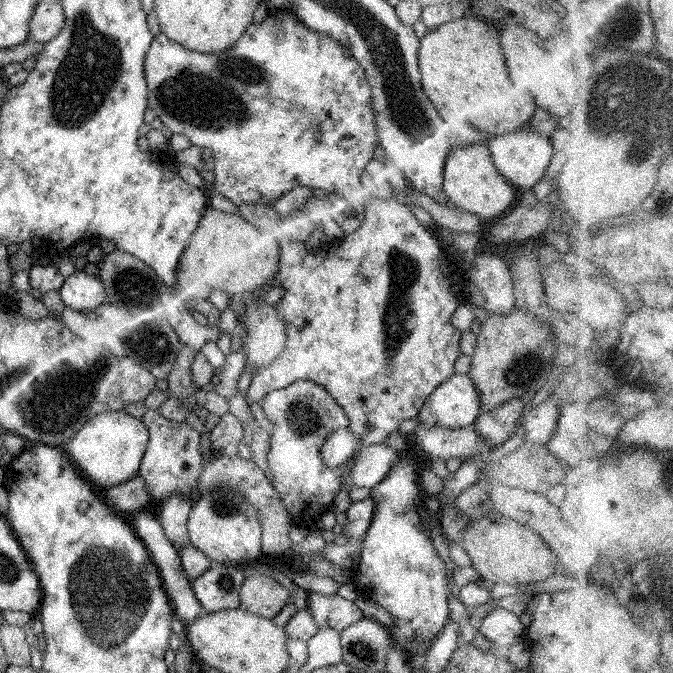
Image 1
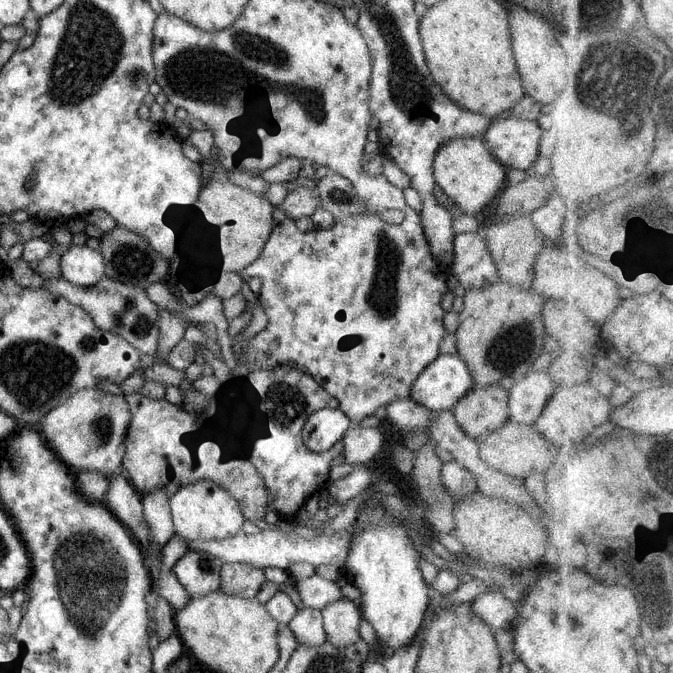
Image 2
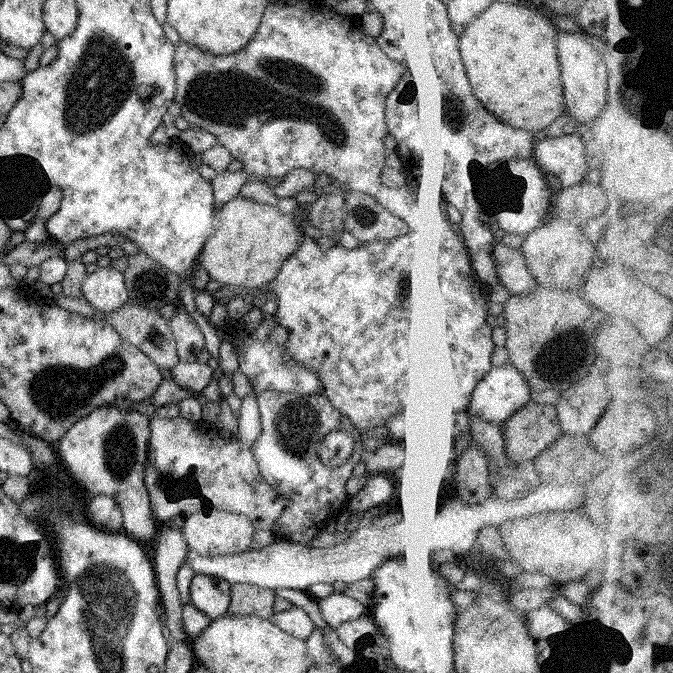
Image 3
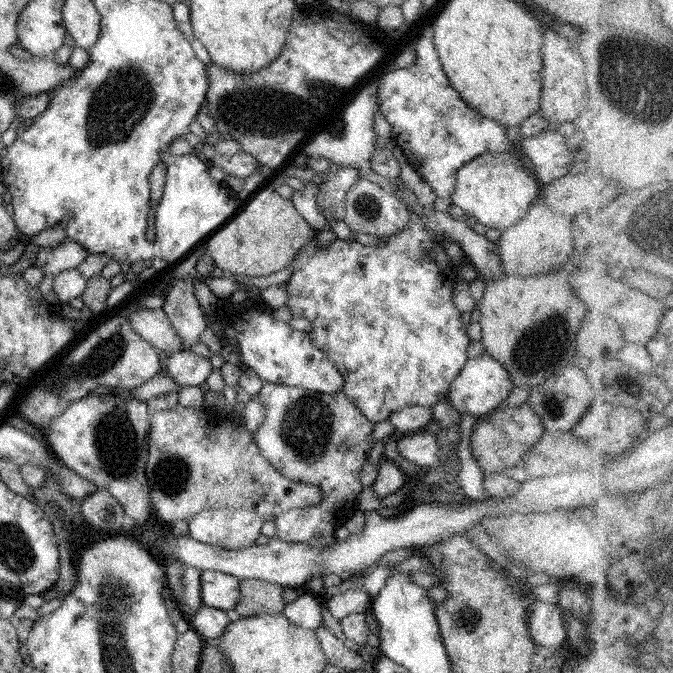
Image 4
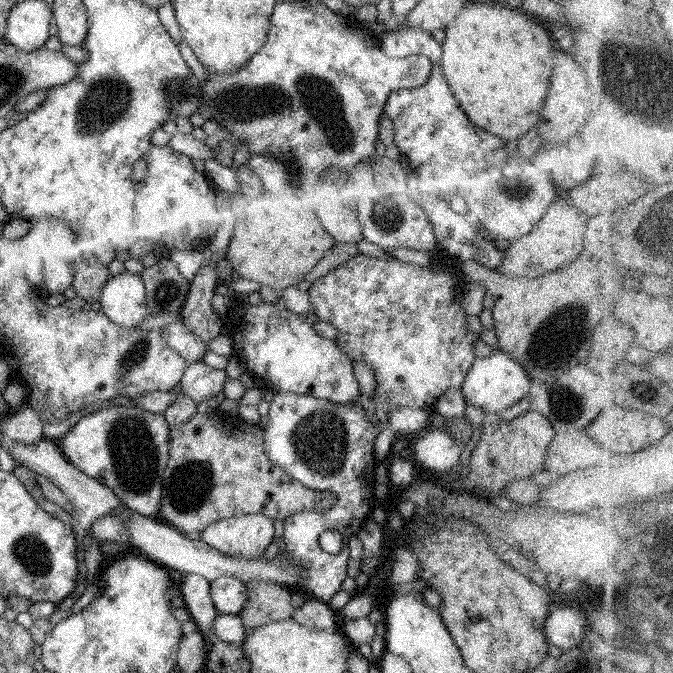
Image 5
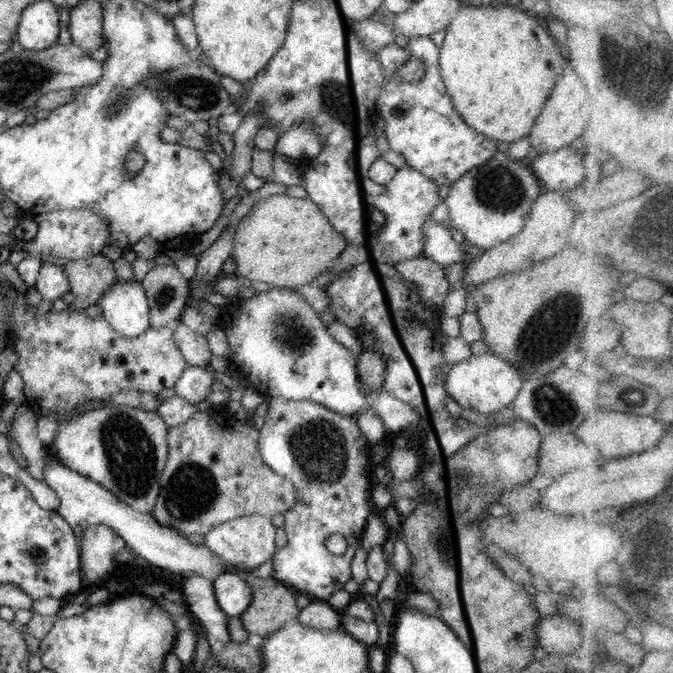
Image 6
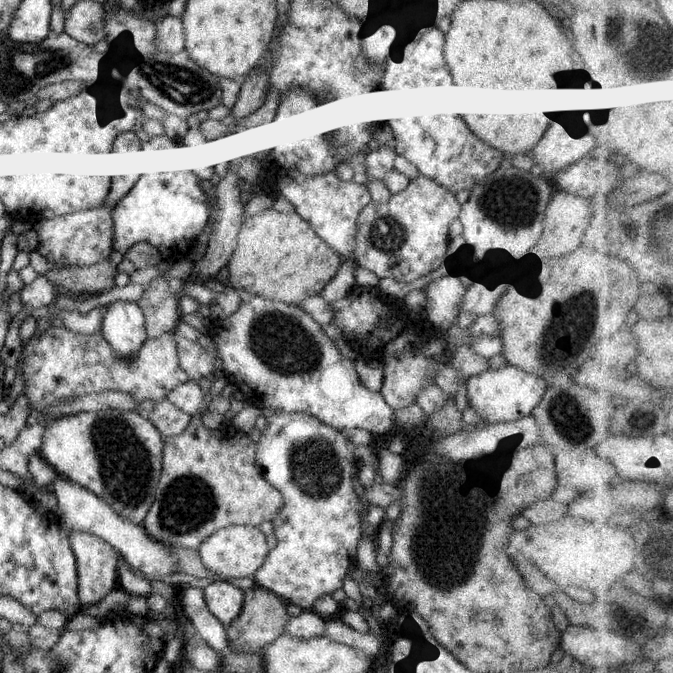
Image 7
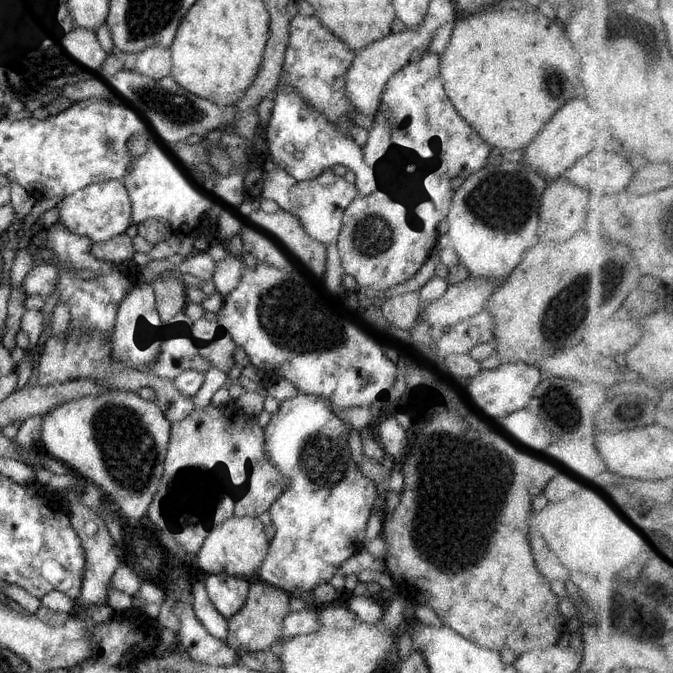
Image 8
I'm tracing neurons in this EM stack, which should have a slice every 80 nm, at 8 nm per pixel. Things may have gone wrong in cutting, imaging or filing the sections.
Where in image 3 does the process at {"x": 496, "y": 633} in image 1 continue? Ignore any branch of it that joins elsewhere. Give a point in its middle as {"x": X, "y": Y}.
{"x": 548, "y": 628}

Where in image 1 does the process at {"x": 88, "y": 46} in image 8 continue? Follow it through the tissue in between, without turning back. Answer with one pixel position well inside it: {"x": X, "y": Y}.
{"x": 48, "y": 19}

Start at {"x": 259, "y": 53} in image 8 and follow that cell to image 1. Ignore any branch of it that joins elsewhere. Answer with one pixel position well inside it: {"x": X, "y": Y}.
{"x": 205, "y": 2}

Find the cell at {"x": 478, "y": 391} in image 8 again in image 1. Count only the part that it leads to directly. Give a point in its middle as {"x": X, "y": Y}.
{"x": 456, "y": 405}

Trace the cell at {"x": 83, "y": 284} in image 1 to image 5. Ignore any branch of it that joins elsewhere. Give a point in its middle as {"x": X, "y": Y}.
{"x": 123, "y": 300}

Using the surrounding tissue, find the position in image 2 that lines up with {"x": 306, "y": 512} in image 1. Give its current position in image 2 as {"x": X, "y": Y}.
{"x": 291, "y": 492}

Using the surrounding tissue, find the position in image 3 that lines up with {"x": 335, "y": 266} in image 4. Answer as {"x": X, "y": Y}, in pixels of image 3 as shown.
{"x": 331, "y": 274}

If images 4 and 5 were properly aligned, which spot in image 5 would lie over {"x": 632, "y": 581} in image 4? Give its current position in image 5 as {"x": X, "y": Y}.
{"x": 640, "y": 582}

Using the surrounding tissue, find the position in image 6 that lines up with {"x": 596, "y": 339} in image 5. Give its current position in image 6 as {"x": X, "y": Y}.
{"x": 580, "y": 342}

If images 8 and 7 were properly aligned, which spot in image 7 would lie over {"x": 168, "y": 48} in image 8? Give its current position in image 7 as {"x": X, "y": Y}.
{"x": 176, "y": 28}

